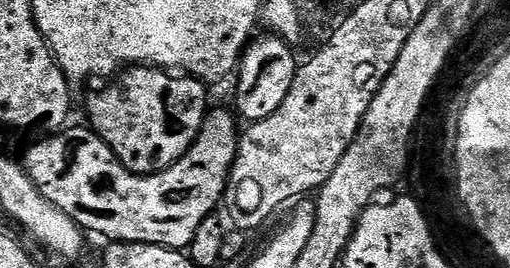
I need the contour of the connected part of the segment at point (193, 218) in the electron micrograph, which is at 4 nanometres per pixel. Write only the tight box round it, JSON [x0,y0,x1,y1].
[21,109,241,250]

